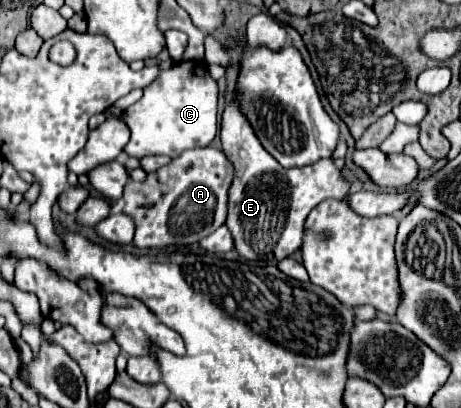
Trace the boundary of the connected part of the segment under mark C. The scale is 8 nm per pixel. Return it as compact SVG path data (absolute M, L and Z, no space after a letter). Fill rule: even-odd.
M181 60L163 70L157 80L143 88L143 98L129 106L121 118L131 130L125 152L135 158L149 154L165 154L177 158L183 150L209 146L217 134L217 82L207 72L207 62Z

